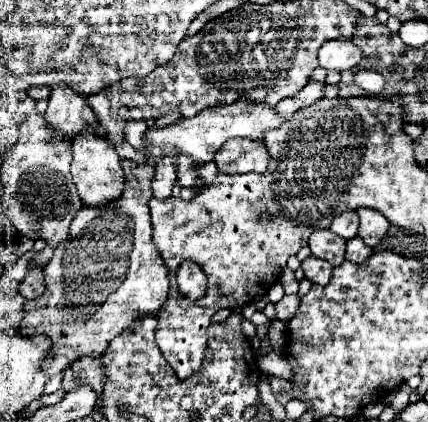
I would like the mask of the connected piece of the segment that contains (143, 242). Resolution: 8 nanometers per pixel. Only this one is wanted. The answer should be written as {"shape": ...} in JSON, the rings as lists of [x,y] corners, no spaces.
{"shape":[[[124,159],[122,169],[126,175],[126,191],[118,201],[108,203],[106,207],[84,207],[78,211],[76,219],[70,227],[70,237],[60,243],[54,251],[54,257],[44,267],[44,279],[56,279],[56,289],[50,287],[48,291],[48,313],[54,313],[54,319],[48,319],[46,323],[40,323],[36,327],[22,325],[18,331],[24,335],[32,333],[46,333],[52,341],[52,351],[48,351],[48,357],[44,357],[44,375],[52,377],[60,371],[64,371],[72,361],[84,357],[84,355],[102,355],[108,347],[108,343],[120,335],[126,327],[132,327],[132,323],[144,315],[156,315],[160,307],[164,307],[168,299],[168,279],[166,279],[166,265],[158,255],[158,249],[152,243],[152,225],[148,215],[148,201],[152,197],[152,177],[154,177],[154,165],[144,163],[138,165],[134,161]]]}

